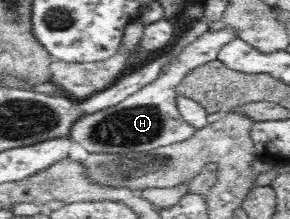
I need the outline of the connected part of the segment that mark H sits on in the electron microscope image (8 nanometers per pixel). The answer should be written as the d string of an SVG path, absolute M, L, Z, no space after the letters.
M233 26L206 31L186 46L164 75L158 77L153 83L131 94L118 106L80 117L71 126L69 137L79 142L88 151L88 157L79 161L84 165L84 175L88 180L99 185L128 187L139 193L151 188L172 188L180 184L188 184L192 178L200 174L210 162L206 162L204 142L198 142L198 136L195 135L198 134L197 128L190 126L176 107L177 86L190 70L214 60L225 44L236 39L240 39L239 32Z

